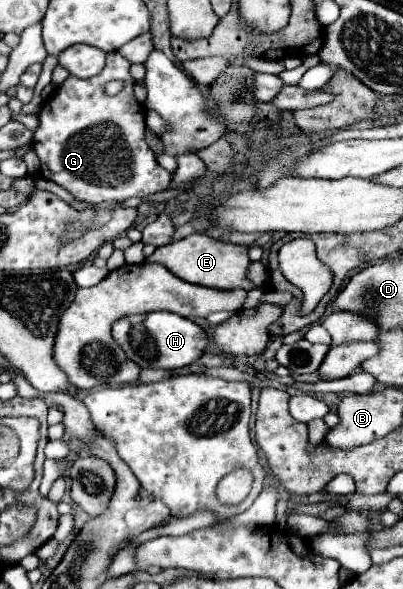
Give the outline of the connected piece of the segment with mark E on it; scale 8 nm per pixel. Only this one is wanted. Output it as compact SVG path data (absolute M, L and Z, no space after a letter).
M195 233L195 235L189 235L189 237L179 239L175 243L169 243L165 247L157 247L157 251L149 259L145 259L145 263L161 263L173 275L181 277L183 281L205 285L205 287L215 287L215 289L241 287L245 291L257 289L253 285L253 281L247 279L247 269L251 265L251 259L247 255L247 247L219 241L219 239L213 239L209 235Z

